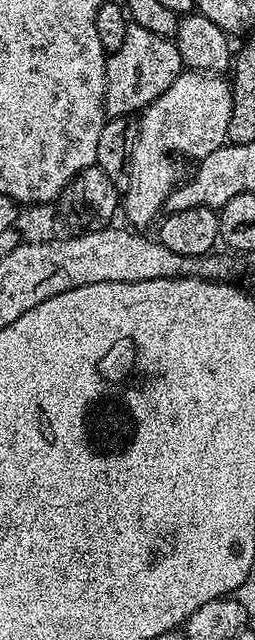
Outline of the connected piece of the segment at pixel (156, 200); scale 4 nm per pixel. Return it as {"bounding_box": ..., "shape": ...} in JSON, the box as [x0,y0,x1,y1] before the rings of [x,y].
{"bounding_box":[123,72,233,228],"shape":[[[182,72],[150,106],[139,114],[137,143],[131,152],[129,182],[123,188],[123,214],[130,227],[145,228],[158,221],[167,196],[178,181],[177,170],[169,166],[168,154],[186,154],[192,160],[211,156],[226,145],[231,124],[233,87],[213,72]]]}

